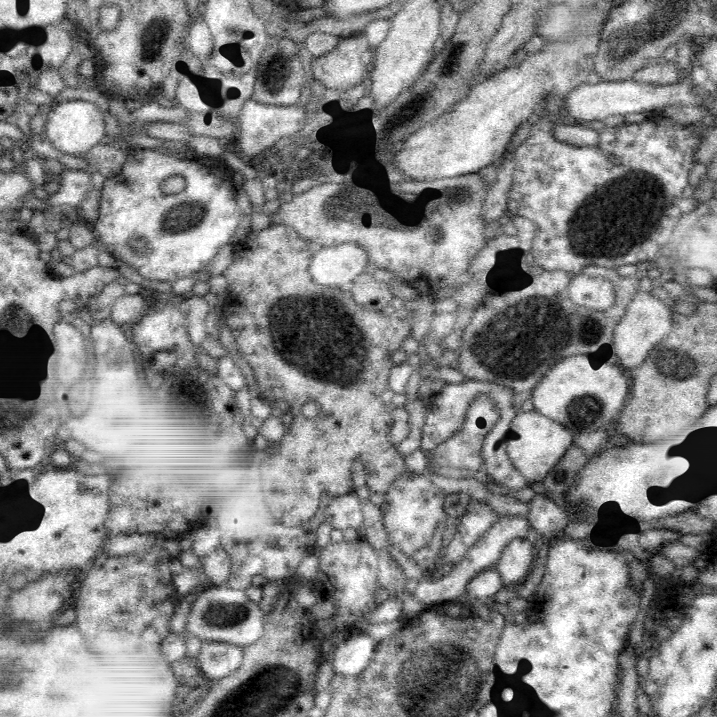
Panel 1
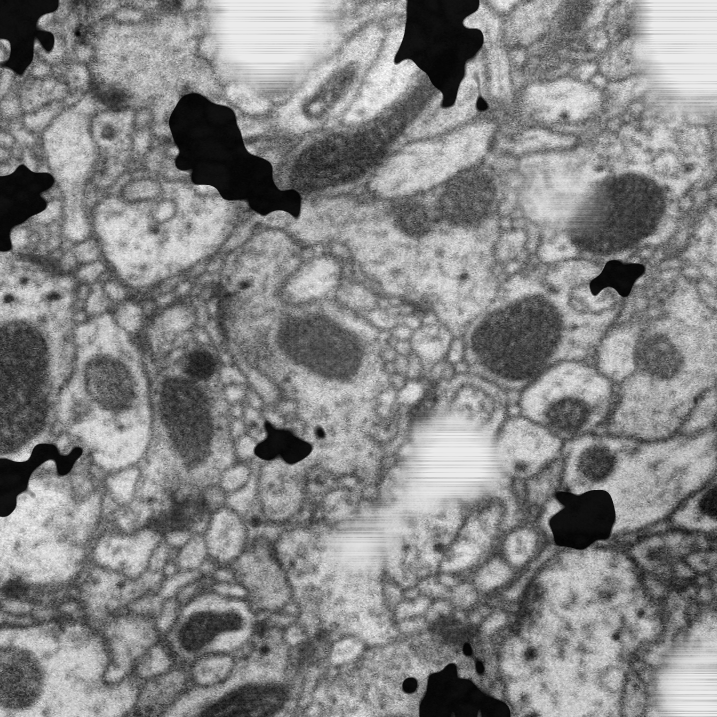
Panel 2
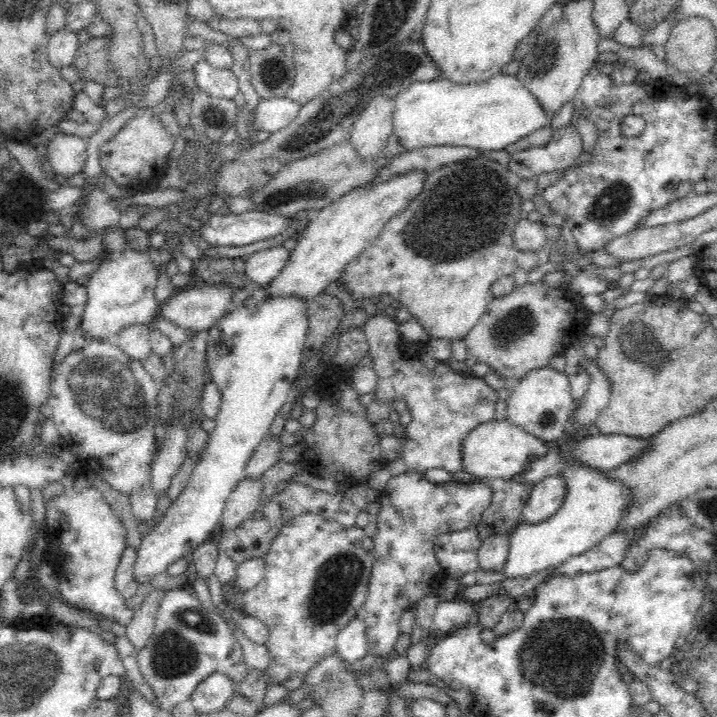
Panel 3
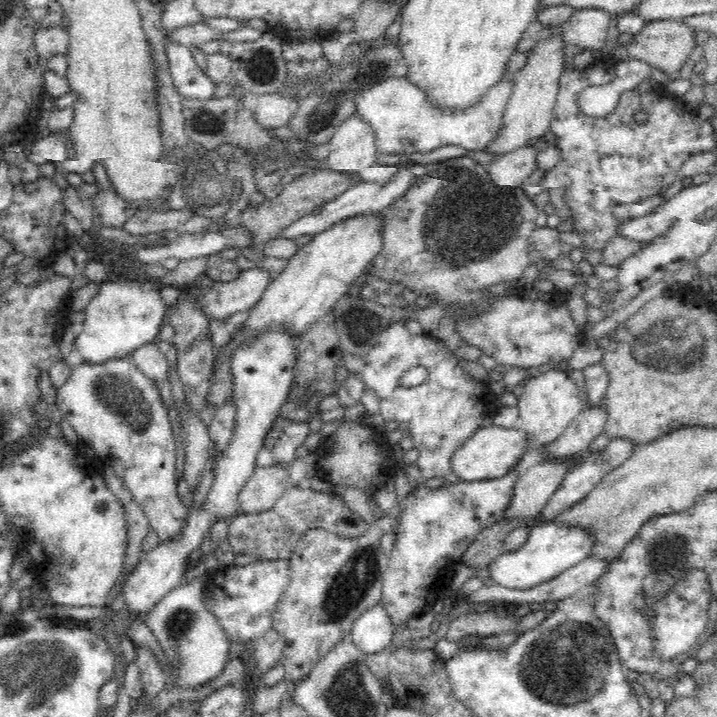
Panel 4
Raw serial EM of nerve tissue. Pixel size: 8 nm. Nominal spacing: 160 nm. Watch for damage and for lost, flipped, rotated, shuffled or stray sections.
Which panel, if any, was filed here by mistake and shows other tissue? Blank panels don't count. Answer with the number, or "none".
none

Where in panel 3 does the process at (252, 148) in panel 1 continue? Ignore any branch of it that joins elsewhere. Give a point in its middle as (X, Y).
(216, 83)

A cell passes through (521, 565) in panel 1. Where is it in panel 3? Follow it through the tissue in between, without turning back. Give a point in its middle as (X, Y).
(548, 496)

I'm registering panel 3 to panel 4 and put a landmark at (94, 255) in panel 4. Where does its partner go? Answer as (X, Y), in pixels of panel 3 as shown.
(80, 253)

